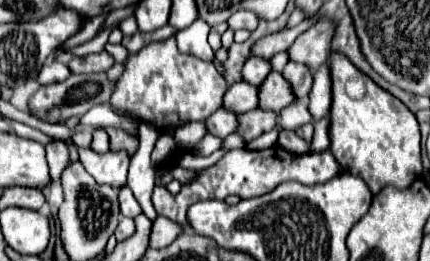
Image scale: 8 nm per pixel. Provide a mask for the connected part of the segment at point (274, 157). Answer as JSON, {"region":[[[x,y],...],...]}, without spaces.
{"region":[[[271,146],[267,150],[229,150],[221,156],[221,160],[205,170],[199,170],[197,176],[181,186],[181,192],[173,196],[165,186],[155,186],[153,190],[153,206],[157,216],[165,216],[181,228],[189,228],[187,210],[191,204],[201,200],[225,200],[229,194],[237,194],[239,198],[253,198],[271,192],[277,184],[287,180],[297,180],[301,184],[319,184],[341,172],[339,162],[333,158],[331,150],[321,154],[291,154],[281,146]]]}

